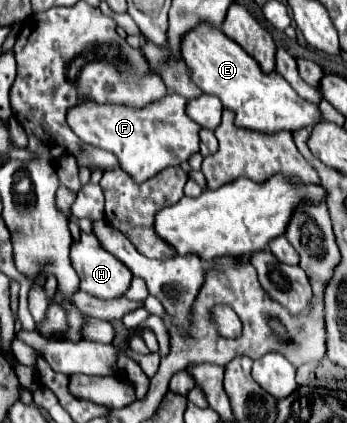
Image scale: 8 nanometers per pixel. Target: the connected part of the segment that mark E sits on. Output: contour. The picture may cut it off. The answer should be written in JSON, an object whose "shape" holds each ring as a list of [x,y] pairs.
{"shape":[[[209,22],[197,24],[181,38],[181,56],[189,68],[191,80],[205,94],[217,96],[227,110],[233,110],[239,128],[257,132],[293,132],[299,128],[311,128],[321,120],[319,106],[299,98],[277,72],[261,72],[259,64],[239,44]]]}

